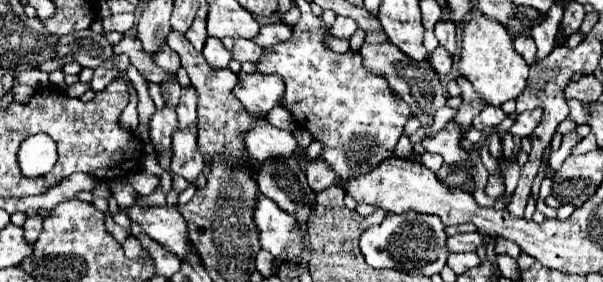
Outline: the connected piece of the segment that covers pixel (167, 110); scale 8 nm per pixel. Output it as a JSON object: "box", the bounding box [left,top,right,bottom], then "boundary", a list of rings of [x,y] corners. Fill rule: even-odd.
{"box":[150,106,178,150],"boundary":[[[164,106],[162,110],[156,108],[156,112],[152,114],[150,118],[150,140],[154,144],[156,150],[166,150],[170,148],[170,138],[172,138],[172,132],[174,128],[178,126],[178,120],[176,120],[176,110],[172,106]]]}

